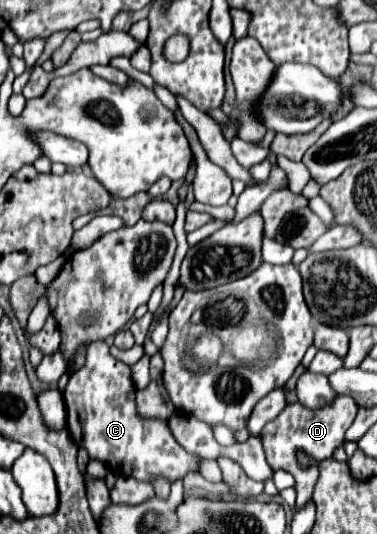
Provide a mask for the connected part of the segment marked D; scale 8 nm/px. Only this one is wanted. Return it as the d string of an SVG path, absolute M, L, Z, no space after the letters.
M340 396L338 400L334 400L332 404L320 408L320 410L310 410L310 408L304 408L300 402L296 402L296 404L288 404L288 408L276 420L272 420L264 426L262 444L264 444L268 464L272 468L282 468L294 476L294 480L296 480L294 488L300 498L300 510L312 500L312 490L314 490L320 468L316 464L308 470L300 470L296 464L296 448L302 448L316 462L332 458L334 450L344 444L344 434L350 428L350 424L354 422L356 410L358 410L356 402L352 402L352 398L348 398L348 396Z

